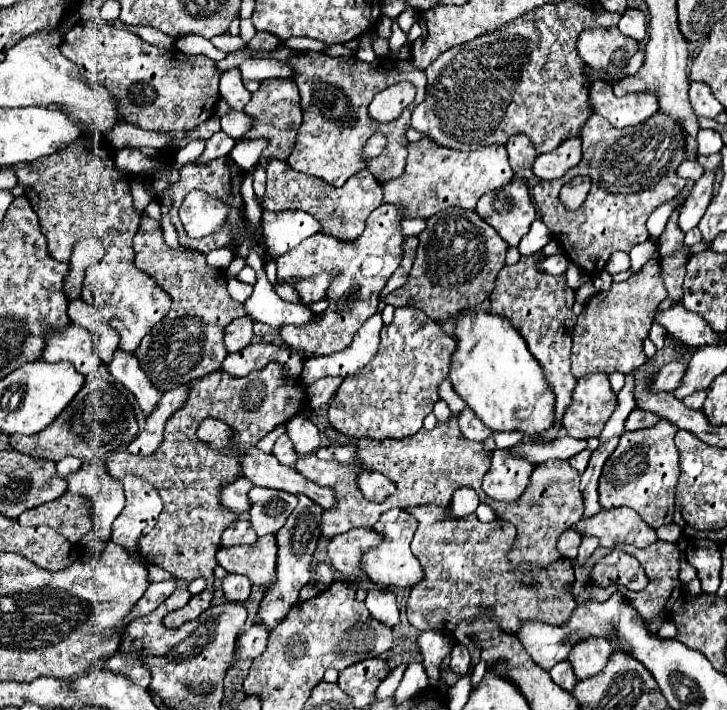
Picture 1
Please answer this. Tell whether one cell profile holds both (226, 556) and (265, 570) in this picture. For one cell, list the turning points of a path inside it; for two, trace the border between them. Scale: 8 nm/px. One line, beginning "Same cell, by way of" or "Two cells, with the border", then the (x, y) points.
Same cell, by way of (246, 566)

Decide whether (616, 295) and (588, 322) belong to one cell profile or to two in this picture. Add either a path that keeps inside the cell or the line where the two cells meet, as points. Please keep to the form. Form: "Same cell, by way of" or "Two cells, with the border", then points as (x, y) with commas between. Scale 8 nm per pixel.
Same cell, by way of (601, 307)

